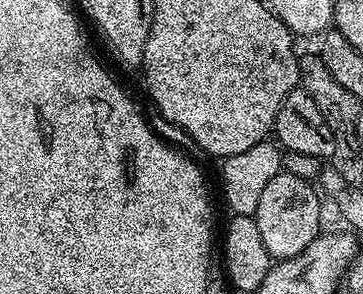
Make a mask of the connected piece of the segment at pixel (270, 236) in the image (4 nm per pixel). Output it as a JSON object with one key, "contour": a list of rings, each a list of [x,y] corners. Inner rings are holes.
{"contour":[[[281,170],[277,176],[270,178],[266,190],[262,190],[262,198],[258,198],[254,219],[258,226],[258,234],[262,234],[262,242],[266,242],[266,250],[273,261],[289,260],[302,254],[302,250],[306,250],[306,246],[310,246],[310,242],[314,242],[314,238],[321,235],[319,199],[321,200],[321,197],[317,189],[309,181],[298,178],[294,174]]]}

